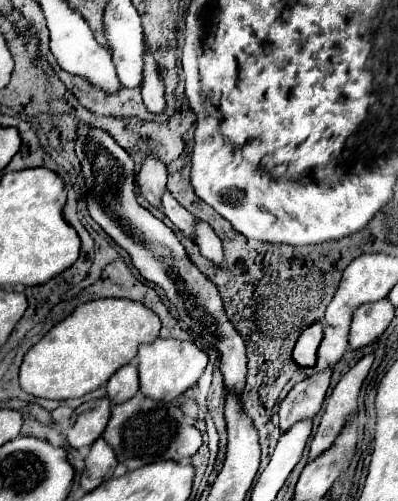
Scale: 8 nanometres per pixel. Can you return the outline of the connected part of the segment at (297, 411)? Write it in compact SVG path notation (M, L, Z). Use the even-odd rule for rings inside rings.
M331 367L303 379L287 393L279 407L281 435L283 431L287 431L287 427L291 427L291 423L297 423L297 419L313 419L319 413L325 393L329 389L329 377Z

